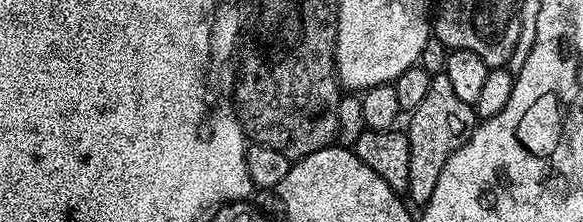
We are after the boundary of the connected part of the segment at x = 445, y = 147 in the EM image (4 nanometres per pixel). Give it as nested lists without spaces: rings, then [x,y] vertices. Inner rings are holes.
[[[445,74],[435,75],[428,86],[428,94],[424,102],[409,113],[411,160],[408,162],[408,200],[411,205],[424,206],[432,198],[432,190],[436,190],[436,182],[440,178],[440,170],[470,141],[471,134],[480,123],[480,117],[474,110],[474,105],[463,102],[452,90],[452,82],[448,82]],[[414,203],[414,204],[413,204]]]

